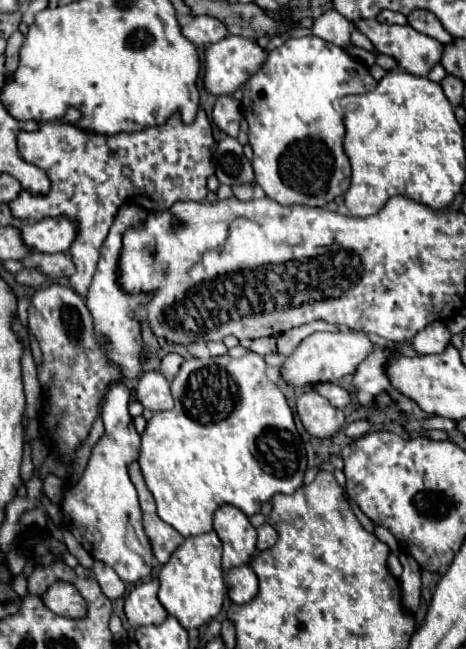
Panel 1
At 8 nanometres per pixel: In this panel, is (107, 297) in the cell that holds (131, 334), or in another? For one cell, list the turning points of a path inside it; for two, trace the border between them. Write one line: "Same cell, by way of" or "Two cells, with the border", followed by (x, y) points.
Same cell, by way of (117, 320)

